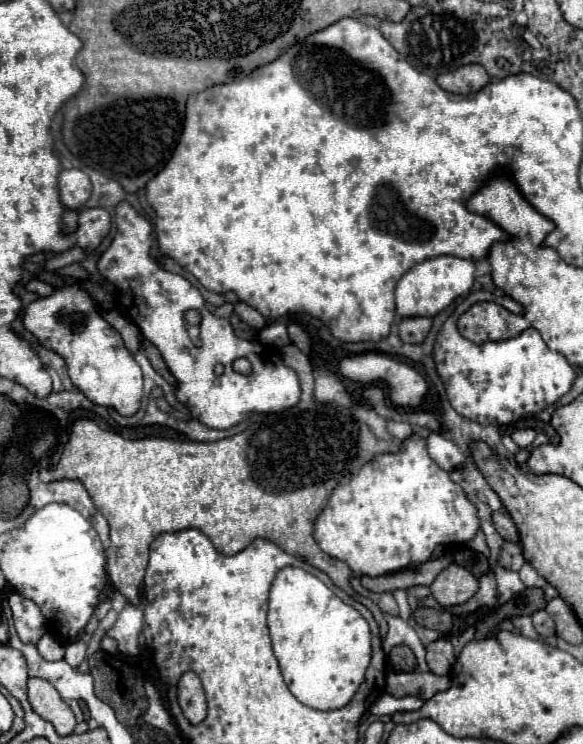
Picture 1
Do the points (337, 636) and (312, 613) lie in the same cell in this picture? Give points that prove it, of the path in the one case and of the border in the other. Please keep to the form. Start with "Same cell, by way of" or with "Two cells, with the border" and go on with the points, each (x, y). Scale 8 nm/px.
Same cell, by way of (323, 630)

